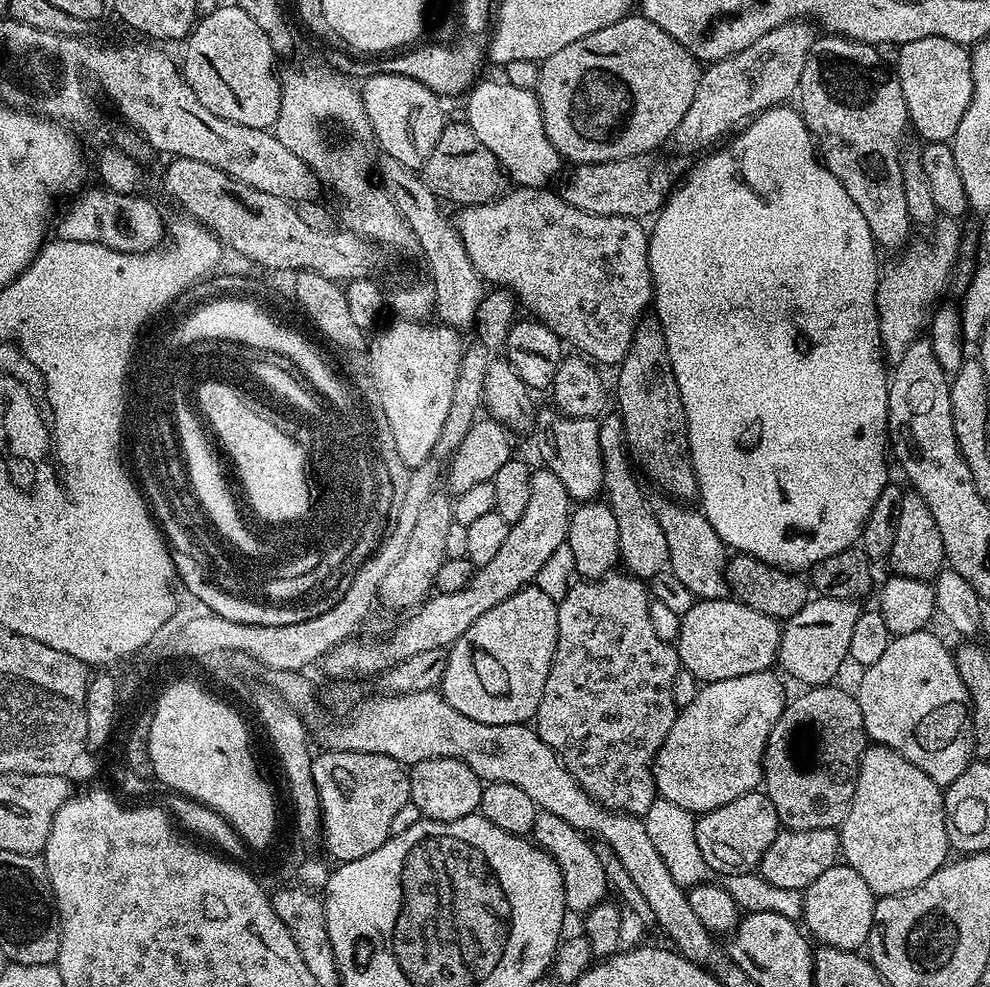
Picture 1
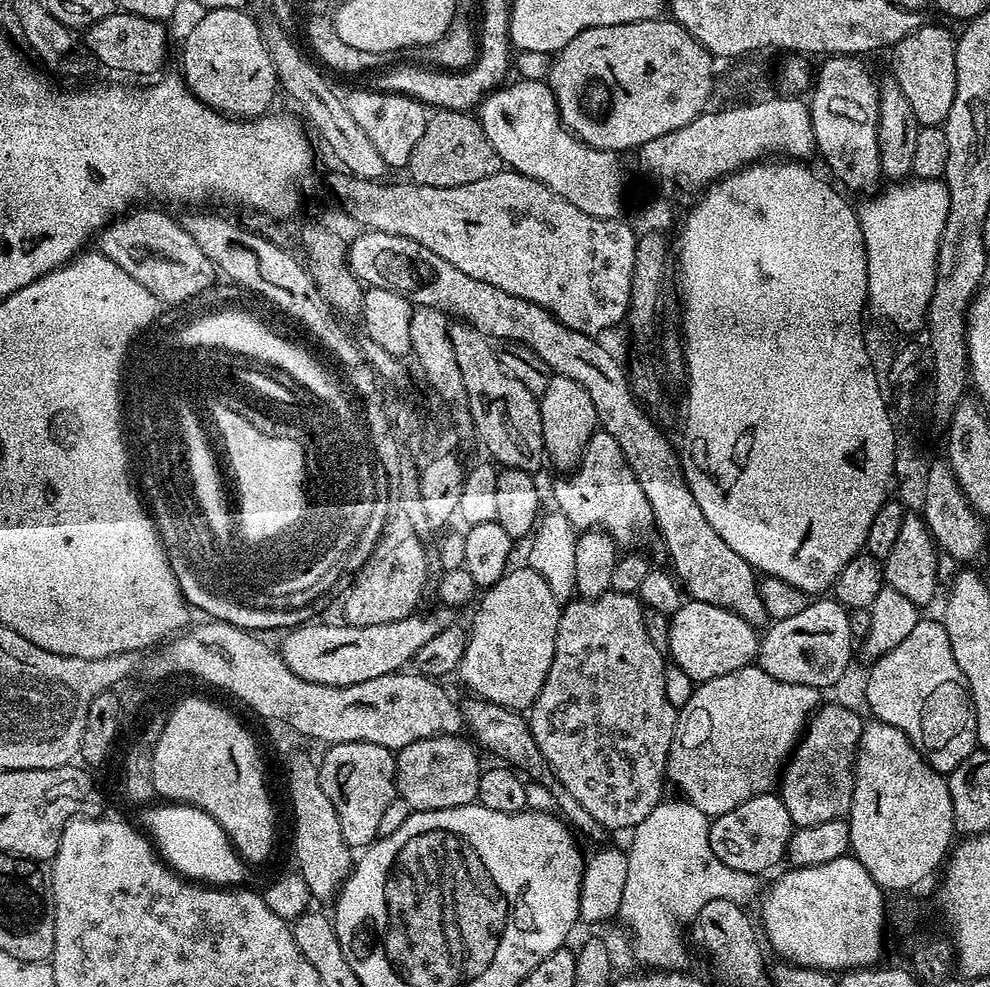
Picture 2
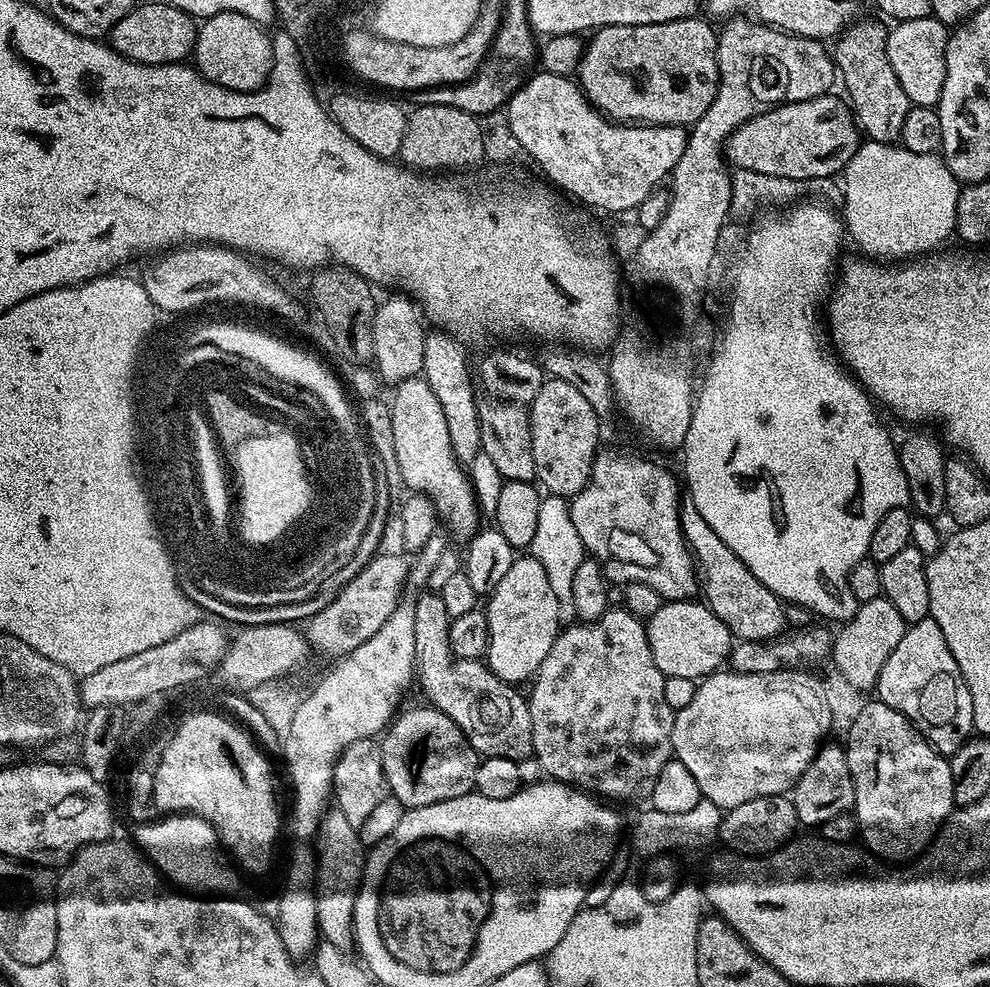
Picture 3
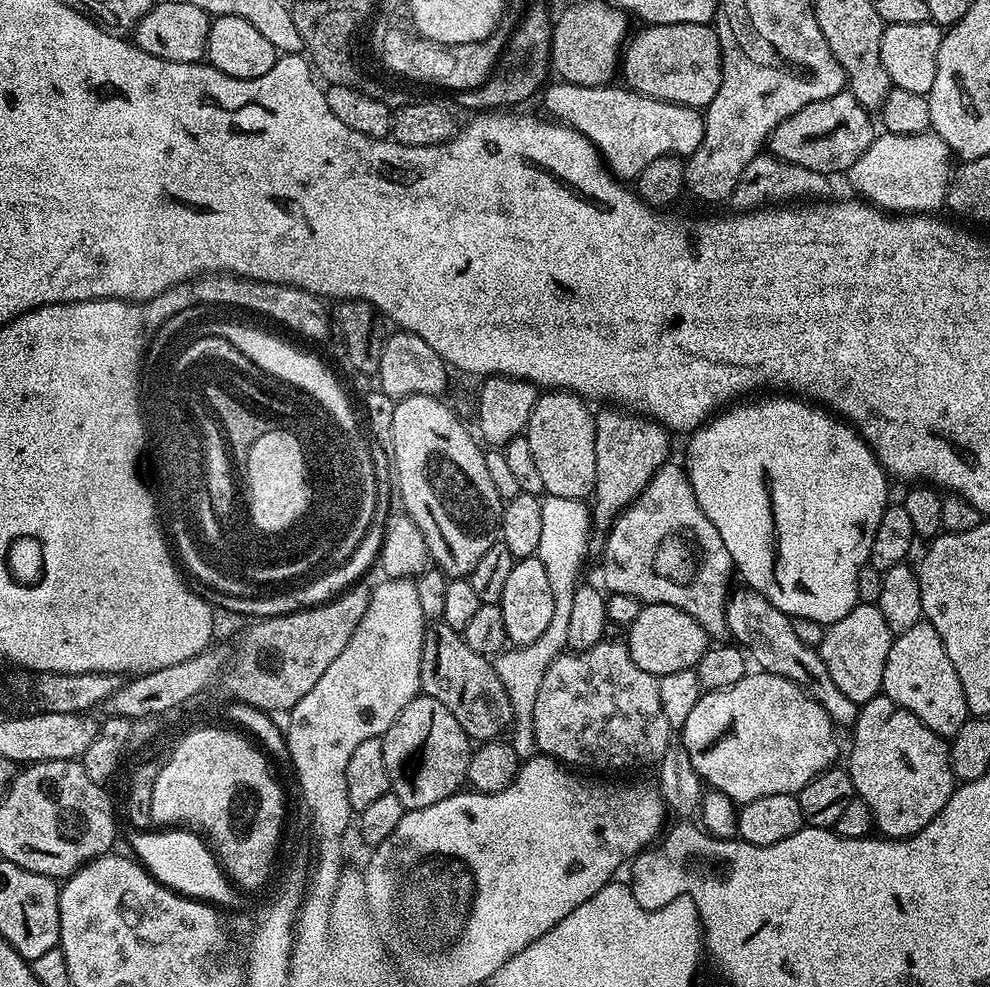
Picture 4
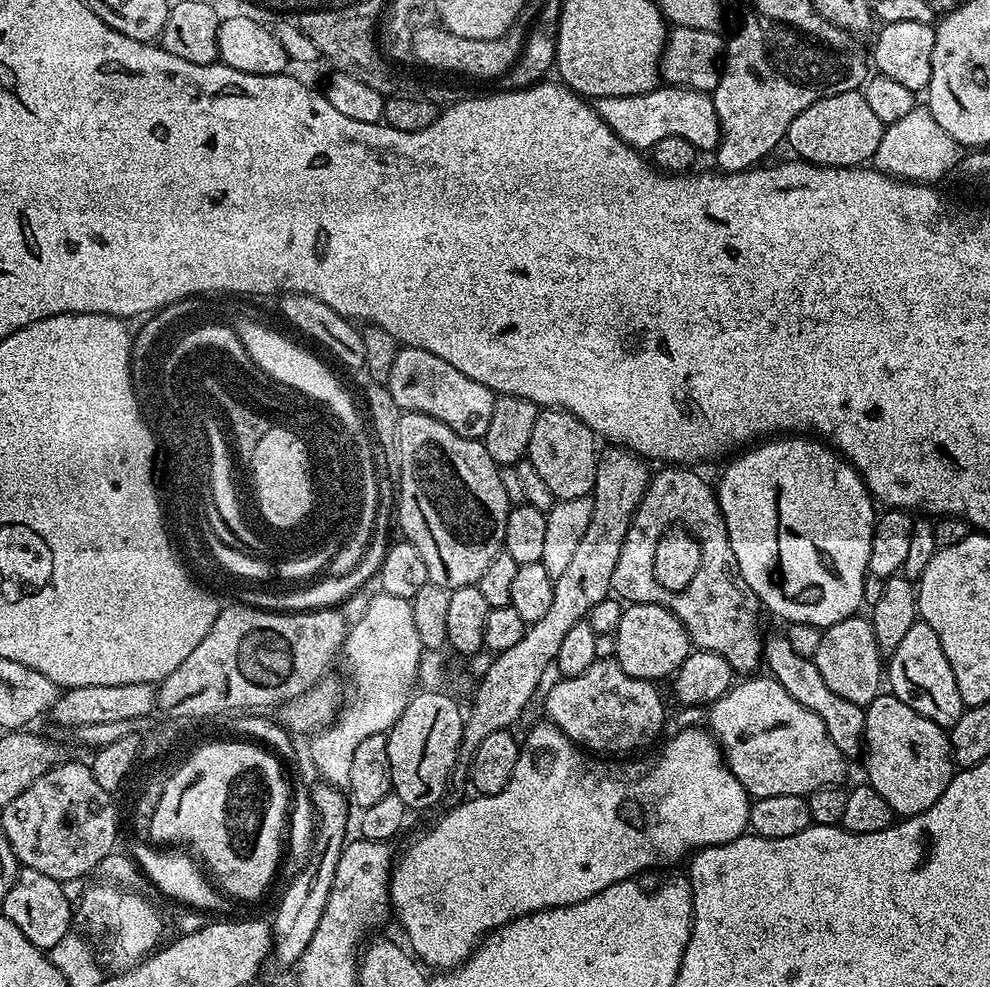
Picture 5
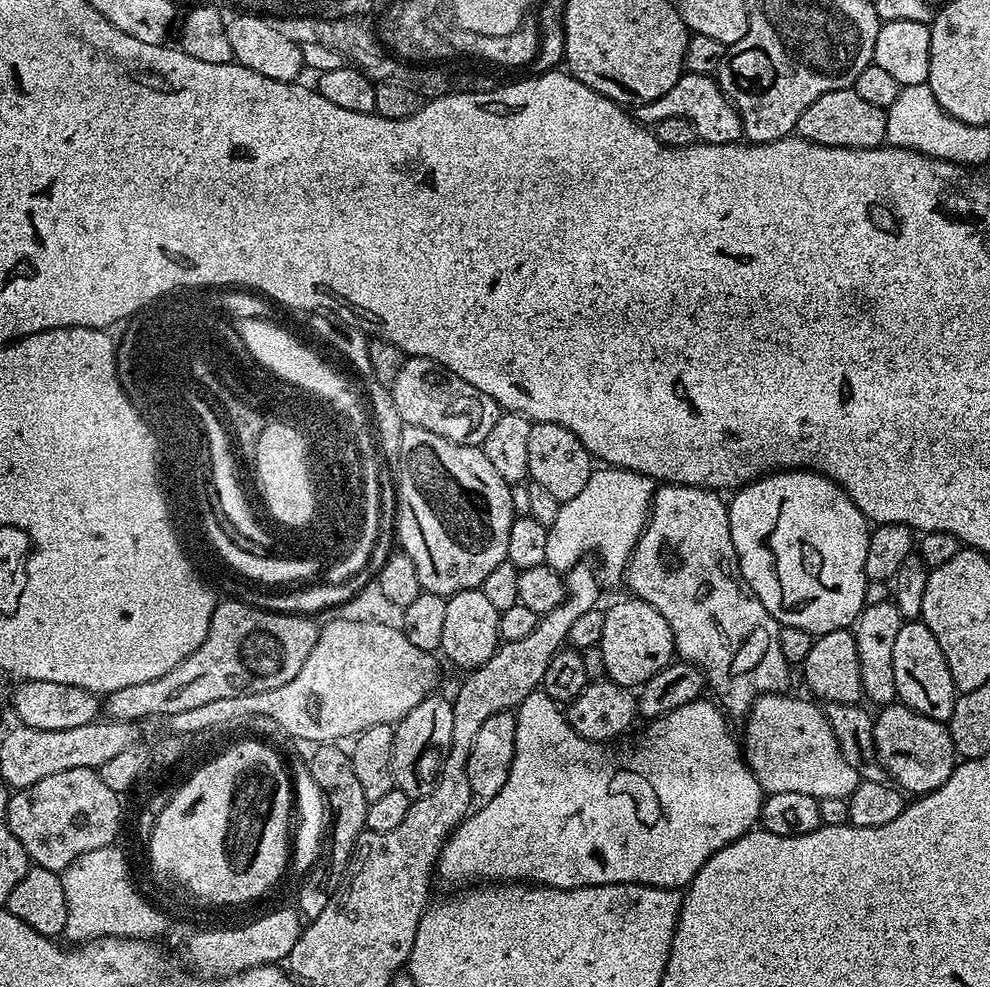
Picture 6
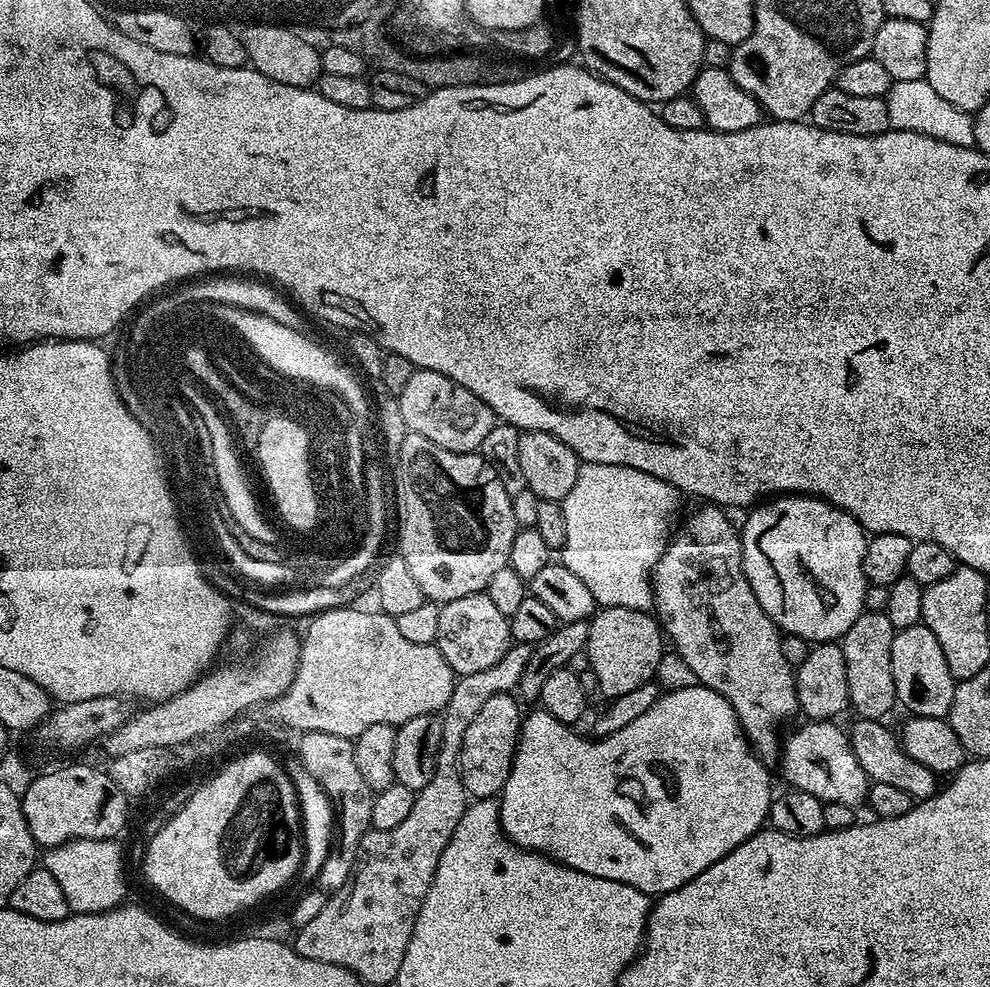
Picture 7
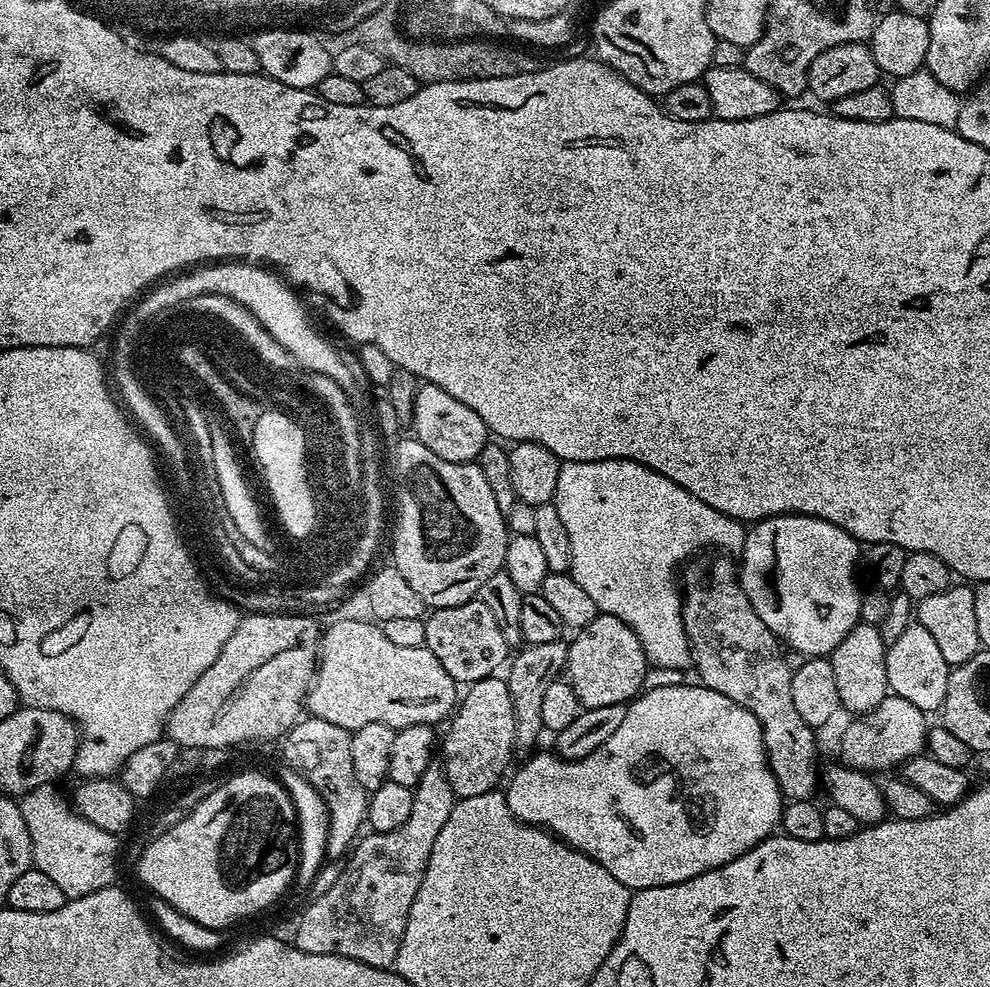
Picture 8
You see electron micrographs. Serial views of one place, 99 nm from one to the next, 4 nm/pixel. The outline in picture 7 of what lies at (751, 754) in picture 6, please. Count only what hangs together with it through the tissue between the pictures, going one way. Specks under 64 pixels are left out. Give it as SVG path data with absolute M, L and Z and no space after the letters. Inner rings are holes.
M804 722L804 725L788 740L788 758L784 772L799 791L814 794L814 798L825 802L842 802L842 806L859 809L868 799L870 781L866 770L862 770L858 758L854 758L852 745L848 743L845 733L839 732L832 722Z

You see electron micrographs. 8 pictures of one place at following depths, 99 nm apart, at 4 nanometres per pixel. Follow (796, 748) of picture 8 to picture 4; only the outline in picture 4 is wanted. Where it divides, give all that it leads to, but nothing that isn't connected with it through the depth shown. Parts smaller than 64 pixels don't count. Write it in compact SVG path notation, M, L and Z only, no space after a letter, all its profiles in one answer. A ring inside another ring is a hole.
M669 462L660 467L635 501L617 516L606 533L606 539L608 542L604 546L603 587L609 593L630 594L630 598L638 598L641 605L669 604L690 614L690 618L694 618L694 622L698 622L698 626L706 630L709 638L728 636L728 583L732 576L734 580L730 550L726 550L726 542L722 542L722 534L718 534L714 522L710 522L702 506L698 506L687 471L681 465L679 468L675 462Z

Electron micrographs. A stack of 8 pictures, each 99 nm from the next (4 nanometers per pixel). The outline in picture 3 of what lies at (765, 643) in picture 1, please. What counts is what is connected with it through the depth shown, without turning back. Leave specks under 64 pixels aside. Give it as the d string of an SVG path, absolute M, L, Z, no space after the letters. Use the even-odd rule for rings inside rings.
M696 598L667 601L648 619L646 627L654 666L658 666L666 678L673 676L676 680L699 682L705 676L721 671L732 655L732 631L718 614L708 609L707 603Z

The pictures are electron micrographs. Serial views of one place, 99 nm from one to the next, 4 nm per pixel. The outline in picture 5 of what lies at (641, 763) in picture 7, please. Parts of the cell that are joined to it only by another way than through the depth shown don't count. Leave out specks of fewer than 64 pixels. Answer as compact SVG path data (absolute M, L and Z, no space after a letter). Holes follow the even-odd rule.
M551 722L536 724L528 732L528 737L523 737L518 762L514 762L514 774L510 774L510 782L498 794L493 796L473 795L473 800L452 808L433 828L428 828L416 841L412 848L404 853L399 853L392 870L392 883L388 886L388 895L392 898L392 910L395 919L400 919L404 932L408 935L407 947L421 965L432 970L451 970L460 967L473 952L476 951L483 937L496 931L504 924L517 920L519 916L529 916L532 912L541 912L547 908L561 908L582 902L602 890L606 886L620 884L624 880L636 878L639 872L647 868L660 868L663 864L676 864L684 855L695 853L701 848L718 846L739 836L745 835L748 828L748 810L750 797L748 792L734 778L734 774L724 763L724 753L716 743L711 731L700 728L684 728L676 732L668 741L663 741L664 749L660 757L652 764L648 773L632 772L628 764L623 764L620 758L597 758L589 754L579 744L574 743L562 730L558 730Z

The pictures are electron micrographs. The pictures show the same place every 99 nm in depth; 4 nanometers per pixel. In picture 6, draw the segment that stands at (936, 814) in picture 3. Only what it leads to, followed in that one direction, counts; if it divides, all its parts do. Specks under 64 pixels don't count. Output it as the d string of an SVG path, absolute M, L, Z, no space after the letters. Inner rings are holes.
M899 702L885 704L877 712L880 713L875 713L872 722L876 754L895 787L908 794L923 794L942 787L958 763L947 723L912 712Z

